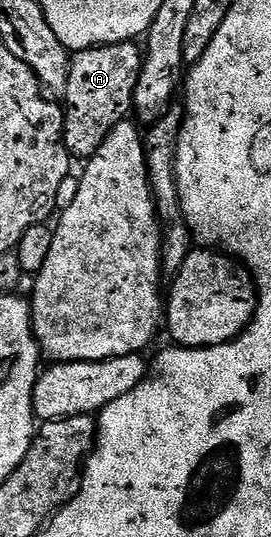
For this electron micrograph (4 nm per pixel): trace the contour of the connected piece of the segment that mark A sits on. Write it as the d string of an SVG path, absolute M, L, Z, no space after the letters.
M120 41L78 49L69 63L69 78L63 94L65 146L70 158L88 159L103 147L103 139L120 121L133 113L135 83L139 83L143 49L137 41Z

